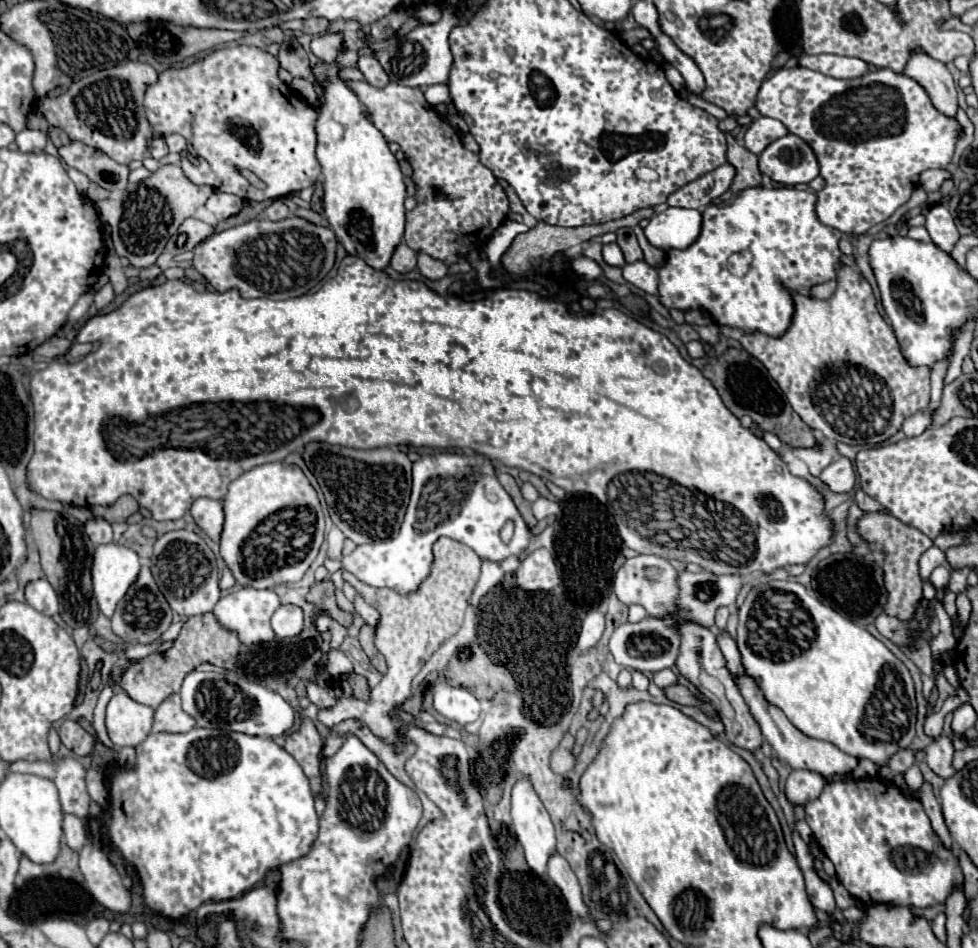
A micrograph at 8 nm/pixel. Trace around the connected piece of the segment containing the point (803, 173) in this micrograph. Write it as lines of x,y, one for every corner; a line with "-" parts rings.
785,135
759,155
759,171
775,183
799,185
819,175
819,163
813,149
803,139

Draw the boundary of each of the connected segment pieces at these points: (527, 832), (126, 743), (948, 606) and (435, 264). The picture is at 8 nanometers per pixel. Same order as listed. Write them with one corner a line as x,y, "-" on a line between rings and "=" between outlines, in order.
519,777
511,789
511,817
513,817
513,827
517,833
517,839
521,841
525,849
525,859
529,867
537,873
543,875
547,871
547,857
555,851
555,827
551,823
549,813
545,811
539,795
535,793
529,777
=
117,691
107,705
107,733
117,747
137,747
153,725
153,709
131,701
123,691
=
945,589
945,597
943,597
943,607
945,607
945,611
949,613
949,617
955,621
955,615
957,615
957,607
956,607
956,594
949,591
949,589
=
417,253
417,267
419,267
421,275
429,277
429,279
441,279
449,273
449,267
443,261
433,259
427,253

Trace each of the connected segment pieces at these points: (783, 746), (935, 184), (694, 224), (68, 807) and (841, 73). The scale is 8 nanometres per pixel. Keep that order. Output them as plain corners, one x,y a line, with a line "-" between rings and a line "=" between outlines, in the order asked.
725,631
717,635
717,641
719,641
719,649
723,651
723,655
725,655
725,659
727,659
727,667
729,667
729,671
731,671
731,675
735,677
735,683
737,683
741,695
745,697
745,701
747,701
747,705
749,705
749,709
751,709
751,715
755,717
755,721
757,721
759,727
761,727
761,733
763,733
765,741
773,747
773,751
777,753
777,757
779,757
783,763
791,765
793,769
817,771
817,773
821,773
821,775
825,775
825,777
831,777
831,775
847,775
847,773
851,773
851,771
857,767
859,761
857,761
855,757
843,753
841,749
837,749
837,747
835,747
833,743
829,743
829,741
821,741
821,739
813,739
813,737
803,735
803,733
785,717
785,713
783,713
781,709
769,705
769,703
763,699
763,695
759,693
759,685
755,685
755,681
751,681
751,677
747,677
747,675
743,673
743,665
741,665
741,661
739,661
739,649
737,649
735,641
733,641
=
925,169
921,175
919,175
919,187
923,187
927,193
929,191
937,191
941,187
941,183
945,179
949,179
951,175
945,171
945,169
=
669,207
651,217
645,227
649,243
661,251
687,249
701,233
701,213
697,209
=
59,757
53,761
15,761
9,771
17,773
33,773
39,777
47,777
57,785
59,801
63,813
77,815
85,819
89,815
91,797
85,787
85,767
75,757
=
803,55
799,59
799,65
835,79
855,79
867,73
865,61
859,61
857,57
841,57
841,55

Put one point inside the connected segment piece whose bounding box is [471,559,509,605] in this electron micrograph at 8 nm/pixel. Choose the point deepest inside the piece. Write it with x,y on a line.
492,572

